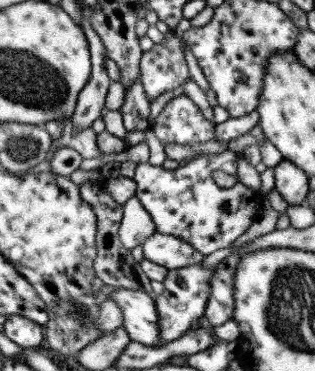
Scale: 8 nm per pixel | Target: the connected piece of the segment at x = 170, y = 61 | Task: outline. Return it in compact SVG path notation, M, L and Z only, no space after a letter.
M170 30L165 33L164 43L154 45L141 56L139 78L150 103L162 93L182 87L191 77L182 38Z

